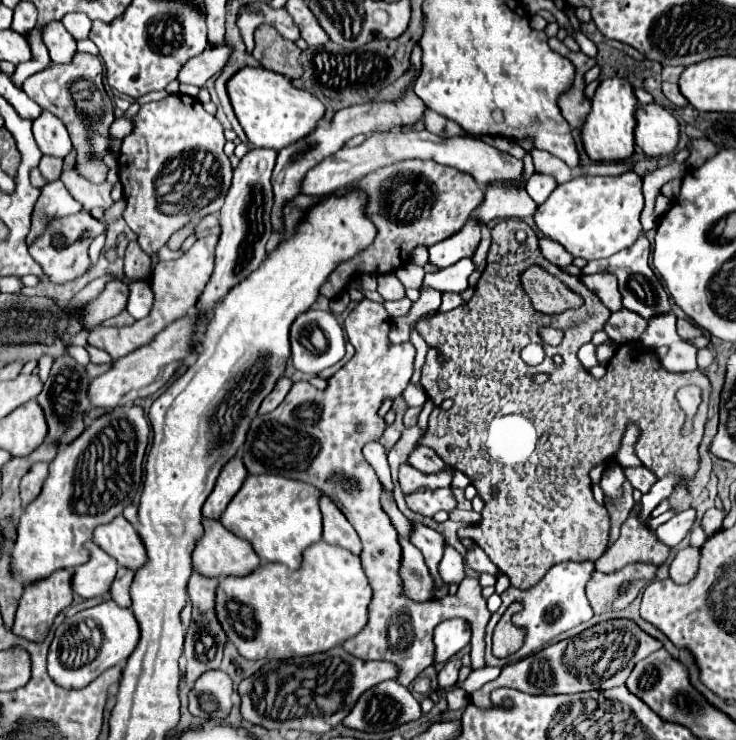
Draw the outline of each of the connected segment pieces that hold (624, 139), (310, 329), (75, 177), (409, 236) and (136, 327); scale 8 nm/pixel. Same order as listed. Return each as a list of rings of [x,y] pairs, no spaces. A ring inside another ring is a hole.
[[[612,77],[604,79],[594,97],[592,97],[592,113],[588,113],[584,125],[582,125],[582,145],[586,155],[600,163],[600,161],[626,161],[634,153],[634,111],[638,107],[638,101],[634,97],[634,89],[626,79]]]
[[[310,309],[302,315],[296,317],[296,321],[290,327],[290,345],[292,345],[292,363],[298,371],[302,373],[310,373],[310,375],[320,375],[324,369],[332,367],[334,363],[338,363],[344,357],[344,331],[340,327],[340,323],[336,321],[332,311],[316,311]],[[318,339],[324,339],[326,349],[320,351],[318,349]]]
[[[115,167],[115,170],[111,170],[111,175],[115,175],[115,179],[111,178],[111,182],[108,180],[96,185],[96,183],[90,183],[84,177],[80,177],[74,169],[70,169],[60,179],[66,185],[66,189],[70,191],[70,195],[84,205],[84,209],[100,207],[106,213],[114,203],[112,197],[110,197],[110,191],[112,191],[114,184],[119,181],[117,167]]]
[[[406,159],[378,169],[356,185],[340,189],[336,195],[344,197],[348,191],[354,189],[366,193],[366,217],[374,221],[378,235],[376,241],[368,249],[364,249],[364,253],[356,255],[344,265],[338,265],[332,271],[328,281],[320,287],[320,295],[324,295],[326,299],[332,299],[340,291],[344,291],[348,281],[358,273],[382,275],[388,271],[396,271],[408,261],[416,247],[430,247],[452,237],[466,225],[476,205],[480,205],[480,201],[484,199],[484,189],[472,177],[468,177],[468,173],[460,173],[452,167],[436,165],[436,161],[422,159]]]
[[[208,235],[208,237],[198,239],[180,259],[160,261],[154,269],[154,275],[152,275],[152,291],[154,291],[152,313],[146,319],[140,319],[130,327],[98,327],[98,329],[90,331],[88,345],[104,349],[106,353],[110,353],[112,361],[118,361],[120,357],[126,357],[134,349],[150,343],[166,325],[170,325],[172,321],[184,317],[196,305],[198,295],[202,293],[202,289],[206,287],[206,283],[212,275],[216,243],[218,243],[218,237]]]

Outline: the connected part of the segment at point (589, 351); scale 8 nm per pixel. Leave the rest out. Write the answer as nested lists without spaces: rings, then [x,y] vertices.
[[[594,343],[582,345],[580,351],[578,351],[578,359],[582,361],[582,365],[584,365],[588,371],[590,371],[592,367],[596,367],[596,365],[604,365],[604,363],[600,363],[600,361],[596,359],[596,345],[594,345]]]

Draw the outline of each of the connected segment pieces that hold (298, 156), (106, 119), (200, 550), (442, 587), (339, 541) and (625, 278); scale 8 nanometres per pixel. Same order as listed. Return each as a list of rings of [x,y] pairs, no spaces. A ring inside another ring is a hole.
[[[410,89],[406,91],[404,97],[394,99],[394,101],[374,101],[374,103],[364,103],[364,105],[354,105],[348,109],[340,109],[336,111],[330,127],[316,127],[308,137],[300,139],[298,143],[282,149],[278,153],[278,161],[272,173],[272,187],[274,187],[274,207],[272,207],[272,229],[274,233],[284,233],[284,225],[280,221],[280,213],[284,209],[284,205],[288,205],[294,197],[300,195],[300,183],[304,181],[308,169],[312,169],[314,165],[318,165],[324,157],[336,153],[338,149],[344,147],[344,143],[348,139],[352,139],[354,135],[372,135],[372,133],[384,133],[384,131],[392,131],[392,129],[402,129],[402,127],[410,127],[414,123],[418,123],[422,119],[426,111],[426,105],[420,101],[420,97],[416,97]]]
[[[76,53],[72,63],[68,65],[50,65],[44,71],[28,77],[22,83],[22,89],[28,97],[32,97],[44,111],[54,113],[62,123],[66,125],[74,149],[78,153],[76,157],[76,169],[84,173],[84,177],[92,177],[94,165],[100,165],[100,179],[106,175],[106,167],[102,163],[102,157],[106,153],[118,153],[122,141],[110,137],[110,125],[114,123],[114,105],[110,97],[104,91],[102,85],[102,63],[98,57],[88,55],[88,53]],[[90,117],[96,117],[96,121],[90,121]]]
[[[204,519],[202,525],[204,525],[204,533],[192,549],[192,567],[194,567],[194,571],[198,571],[204,577],[222,579],[222,577],[228,577],[228,575],[252,573],[260,565],[260,559],[254,553],[252,545],[248,541],[236,537],[228,529],[224,529],[224,525],[218,519]]]
[[[414,525],[414,535],[410,537],[410,541],[412,541],[412,545],[416,545],[422,551],[424,561],[428,565],[428,571],[434,578],[436,586],[434,598],[440,599],[446,596],[449,593],[448,588],[438,571],[440,559],[444,555],[444,537],[438,531],[430,529],[430,527]]]
[[[320,495],[320,509],[322,509],[322,515],[324,515],[322,539],[330,545],[340,545],[340,547],[348,549],[350,553],[360,555],[362,543],[360,543],[354,527],[342,515],[342,511],[326,495]]]
[[[642,233],[636,239],[636,245],[632,245],[628,249],[622,249],[620,253],[616,253],[612,257],[606,257],[606,259],[600,259],[600,261],[590,261],[584,267],[584,273],[604,273],[604,271],[614,273],[618,277],[618,283],[620,283],[620,293],[624,297],[624,307],[642,315],[644,319],[652,319],[652,317],[670,313],[672,307],[670,307],[670,297],[668,297],[666,289],[662,287],[660,279],[656,277],[656,273],[652,271],[652,267],[648,263],[648,257],[650,257],[650,243]]]

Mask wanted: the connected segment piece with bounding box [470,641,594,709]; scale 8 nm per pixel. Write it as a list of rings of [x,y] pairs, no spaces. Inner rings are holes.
[[[560,641],[560,643],[554,643],[518,663],[508,663],[502,673],[498,675],[498,679],[486,683],[482,689],[474,691],[470,695],[470,703],[474,703],[476,707],[480,709],[488,709],[492,706],[490,700],[490,691],[492,689],[498,689],[498,687],[512,687],[512,689],[518,689],[518,691],[524,691],[524,693],[530,693],[530,695],[556,695],[556,693],[580,693],[580,691],[590,691],[594,689],[594,685],[590,681],[582,681],[578,677],[574,677],[564,665],[562,665],[562,655],[566,651],[566,641]]]

